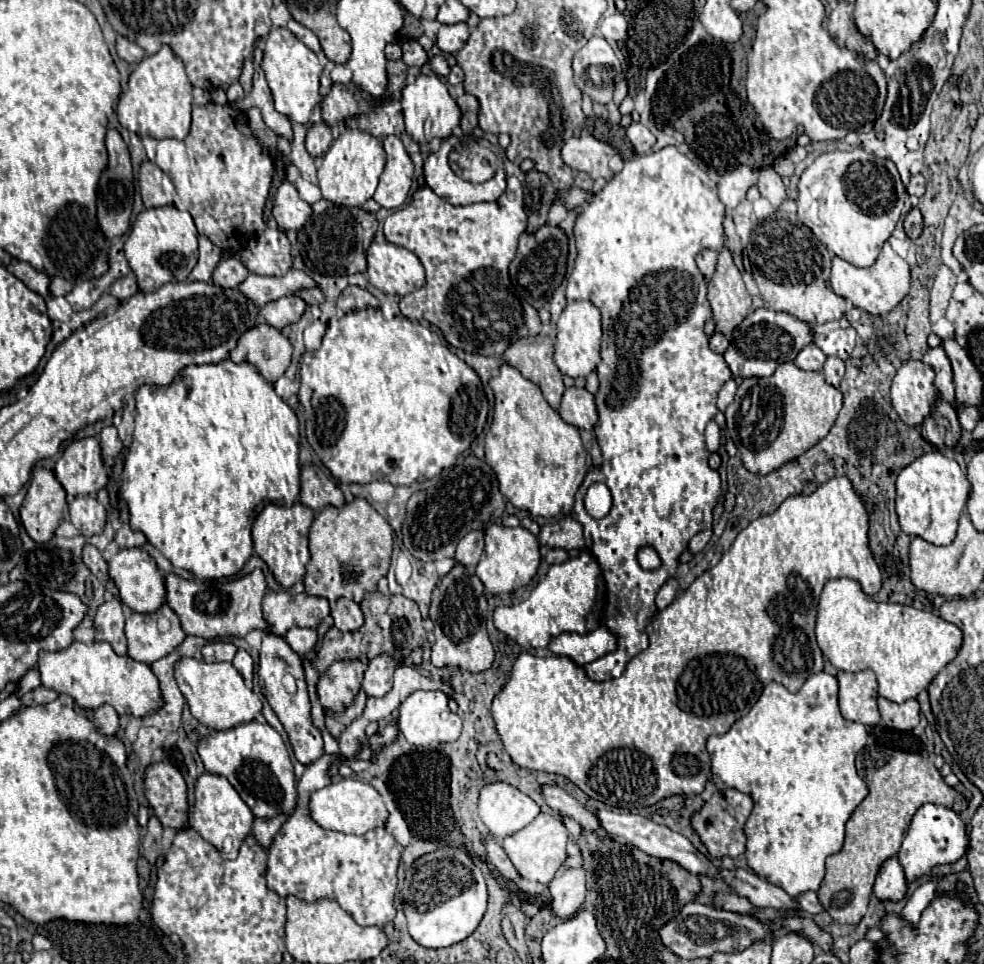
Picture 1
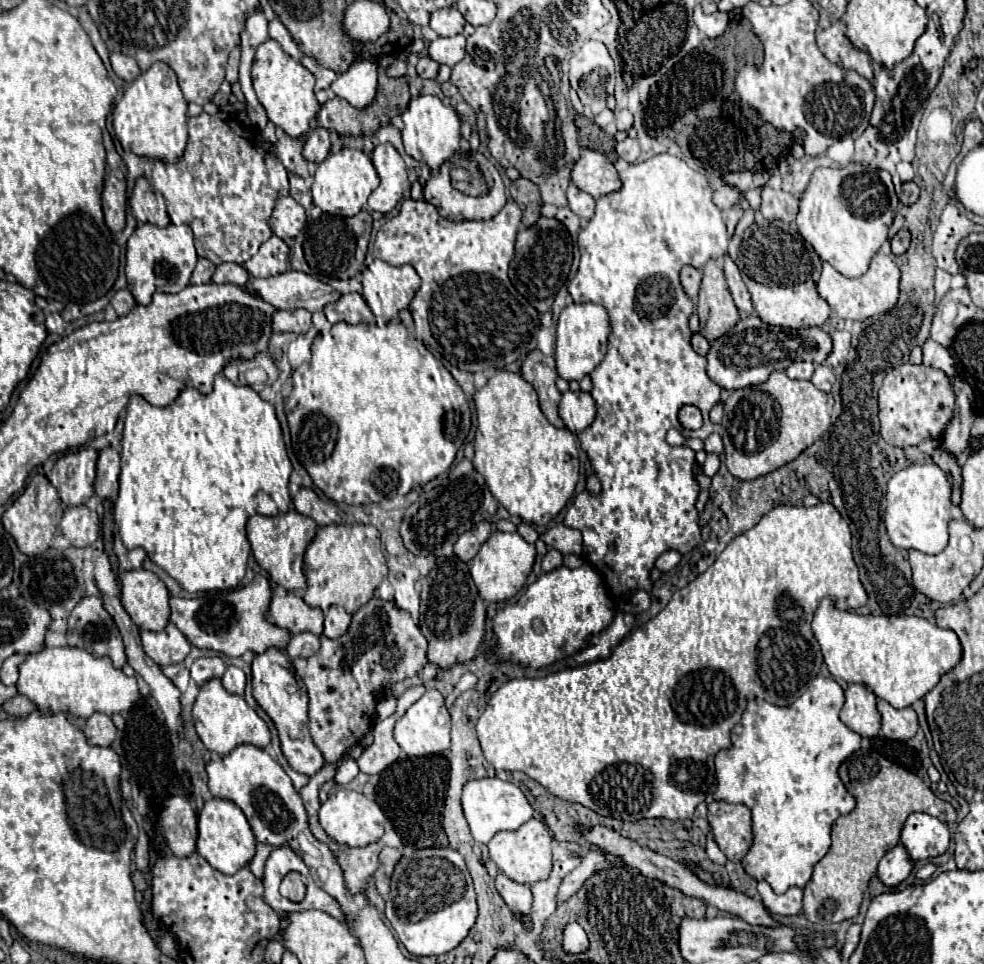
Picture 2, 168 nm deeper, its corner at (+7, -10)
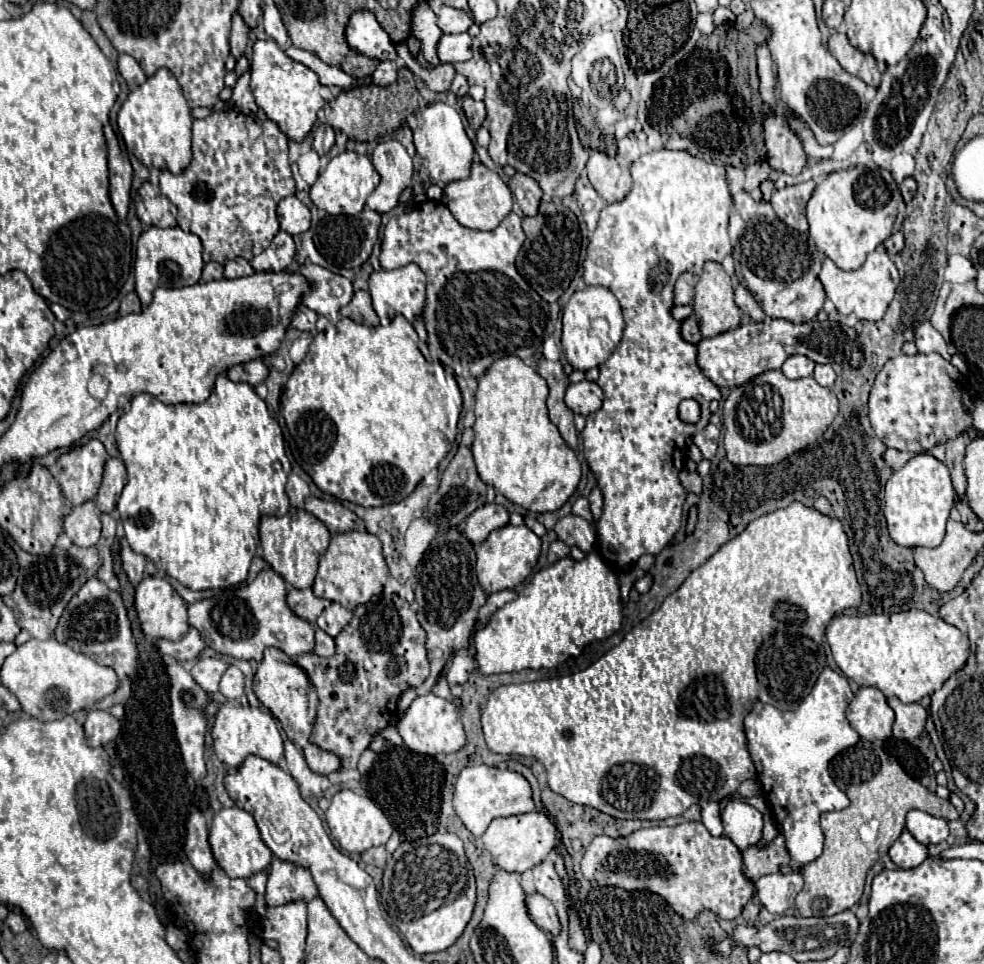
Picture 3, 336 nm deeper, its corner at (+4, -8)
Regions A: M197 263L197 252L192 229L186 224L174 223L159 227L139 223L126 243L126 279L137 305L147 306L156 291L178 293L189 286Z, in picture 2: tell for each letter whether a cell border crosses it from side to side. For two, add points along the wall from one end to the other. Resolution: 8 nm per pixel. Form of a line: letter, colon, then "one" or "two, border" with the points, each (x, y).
A: one

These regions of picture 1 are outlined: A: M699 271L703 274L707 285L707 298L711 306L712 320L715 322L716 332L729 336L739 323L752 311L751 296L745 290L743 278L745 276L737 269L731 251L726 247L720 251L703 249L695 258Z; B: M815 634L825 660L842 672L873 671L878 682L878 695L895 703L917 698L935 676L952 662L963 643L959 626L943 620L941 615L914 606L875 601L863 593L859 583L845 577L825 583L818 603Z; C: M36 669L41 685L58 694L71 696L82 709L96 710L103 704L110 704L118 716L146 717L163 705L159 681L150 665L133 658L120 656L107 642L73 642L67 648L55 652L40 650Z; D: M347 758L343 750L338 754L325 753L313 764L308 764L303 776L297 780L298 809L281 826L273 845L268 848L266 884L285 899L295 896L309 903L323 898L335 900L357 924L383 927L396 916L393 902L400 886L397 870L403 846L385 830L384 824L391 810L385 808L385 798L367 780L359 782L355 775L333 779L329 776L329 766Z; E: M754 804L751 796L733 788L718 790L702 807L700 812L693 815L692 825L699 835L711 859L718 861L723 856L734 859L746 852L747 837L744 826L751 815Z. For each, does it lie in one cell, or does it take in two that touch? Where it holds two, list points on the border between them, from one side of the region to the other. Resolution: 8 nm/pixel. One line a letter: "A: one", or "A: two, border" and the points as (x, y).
A: two, border (718, 251), (716, 266), (708, 283)
B: one
C: one
D: two, border (332, 779), (309, 799), (309, 813), (322, 827), (353, 834), (383, 827)
E: one

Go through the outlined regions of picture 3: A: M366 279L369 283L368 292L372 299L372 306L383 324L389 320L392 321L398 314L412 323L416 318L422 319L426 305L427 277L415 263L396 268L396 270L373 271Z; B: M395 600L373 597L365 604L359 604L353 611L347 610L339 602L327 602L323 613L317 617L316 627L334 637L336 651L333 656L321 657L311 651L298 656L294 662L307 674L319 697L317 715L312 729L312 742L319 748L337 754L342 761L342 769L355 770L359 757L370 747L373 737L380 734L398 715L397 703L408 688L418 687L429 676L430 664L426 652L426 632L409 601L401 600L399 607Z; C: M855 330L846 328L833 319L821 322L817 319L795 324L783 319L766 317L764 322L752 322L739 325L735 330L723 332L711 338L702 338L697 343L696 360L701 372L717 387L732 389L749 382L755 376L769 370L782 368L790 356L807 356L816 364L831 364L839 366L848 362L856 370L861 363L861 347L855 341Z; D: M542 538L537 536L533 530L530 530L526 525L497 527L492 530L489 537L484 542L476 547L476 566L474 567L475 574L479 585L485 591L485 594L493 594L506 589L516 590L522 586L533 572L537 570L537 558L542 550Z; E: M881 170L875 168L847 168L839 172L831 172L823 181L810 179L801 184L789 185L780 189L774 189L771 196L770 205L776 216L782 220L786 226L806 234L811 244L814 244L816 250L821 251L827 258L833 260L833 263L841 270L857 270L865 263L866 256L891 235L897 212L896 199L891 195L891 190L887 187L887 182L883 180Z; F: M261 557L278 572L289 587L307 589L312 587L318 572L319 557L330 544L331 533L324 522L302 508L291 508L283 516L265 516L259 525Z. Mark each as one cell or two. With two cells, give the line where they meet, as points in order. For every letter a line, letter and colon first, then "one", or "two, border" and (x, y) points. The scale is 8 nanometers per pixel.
A: one
B: two, border (352, 611), (350, 619), (335, 637)
C: one
D: one
E: two, border (817, 181), (805, 207), (808, 234)
F: one

